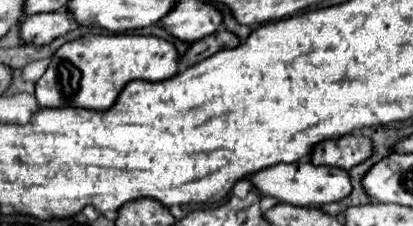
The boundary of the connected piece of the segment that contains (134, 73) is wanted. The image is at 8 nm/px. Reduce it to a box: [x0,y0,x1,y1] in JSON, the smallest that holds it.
[36,35,178,111]

